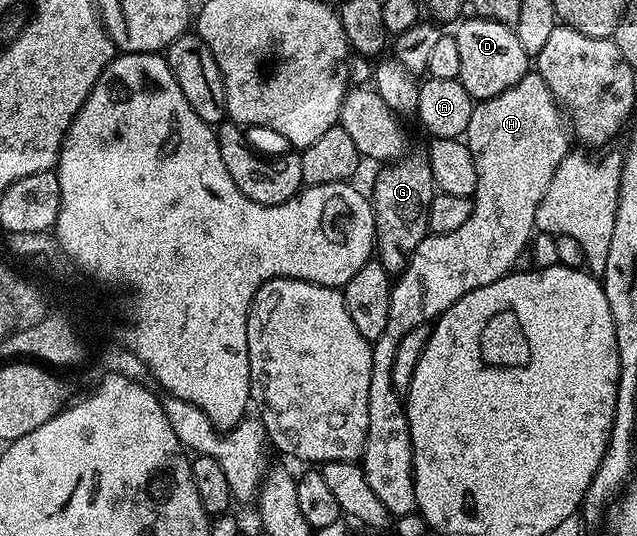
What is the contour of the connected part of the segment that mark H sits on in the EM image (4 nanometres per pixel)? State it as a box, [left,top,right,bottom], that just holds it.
[362,72,570,518]

